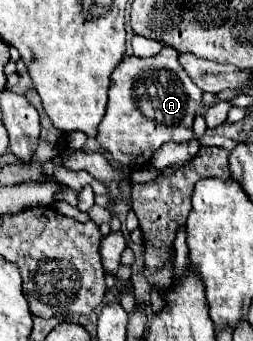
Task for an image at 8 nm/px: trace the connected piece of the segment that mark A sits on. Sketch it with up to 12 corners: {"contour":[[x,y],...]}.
{"contour":[[173,48],[111,74],[97,142],[121,168],[189,142],[203,90]]}

